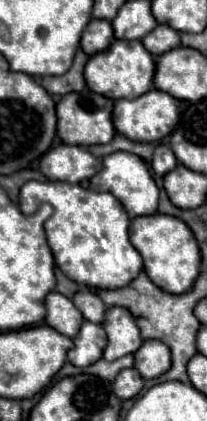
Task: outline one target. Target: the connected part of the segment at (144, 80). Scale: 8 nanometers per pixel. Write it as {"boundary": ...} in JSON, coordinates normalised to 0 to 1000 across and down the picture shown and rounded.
{"boundary":[[[556,95],[536,100],[527,119],[507,124],[469,124],[430,138],[401,181],[411,195],[430,204],[430,214],[449,214],[459,223],[517,228],[536,238],[575,238],[575,233],[671,233],[681,223],[720,219],[739,204],[739,171],[749,171],[749,143],[739,133],[681,109],[671,95]]]}

